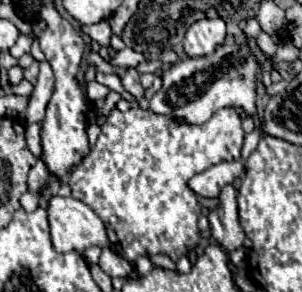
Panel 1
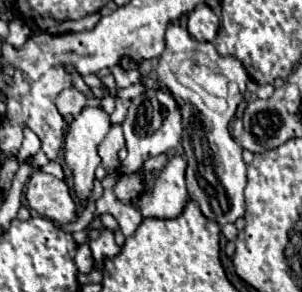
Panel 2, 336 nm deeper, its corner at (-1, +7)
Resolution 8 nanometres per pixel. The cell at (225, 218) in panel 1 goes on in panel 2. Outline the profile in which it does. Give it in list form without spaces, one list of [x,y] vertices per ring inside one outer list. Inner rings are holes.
[[[171,21],[165,33],[165,51],[159,55],[157,75],[159,83],[169,89],[181,107],[181,145],[187,157],[185,181],[189,195],[197,199],[203,215],[211,221],[219,225],[235,223],[245,213],[243,189],[247,183],[247,165],[241,157],[241,145],[229,133],[229,123],[243,101],[237,81],[249,79],[245,69],[237,59],[221,57],[211,43],[195,41],[179,21]]]

